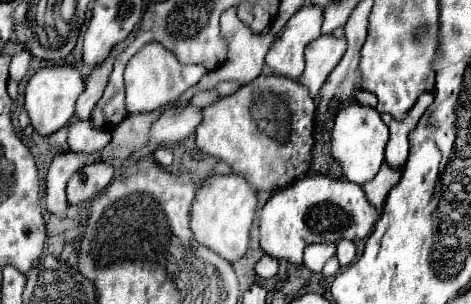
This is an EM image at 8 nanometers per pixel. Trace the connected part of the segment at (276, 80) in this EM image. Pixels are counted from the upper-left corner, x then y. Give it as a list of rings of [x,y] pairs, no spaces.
[[[261,74],[249,84],[241,86],[235,94],[225,96],[203,110],[203,122],[197,126],[197,148],[209,156],[215,156],[217,160],[227,162],[233,172],[243,174],[255,190],[275,192],[305,176],[305,172],[309,170],[311,150],[315,142],[313,128],[315,100],[309,96],[309,90],[297,80],[275,74]]]

